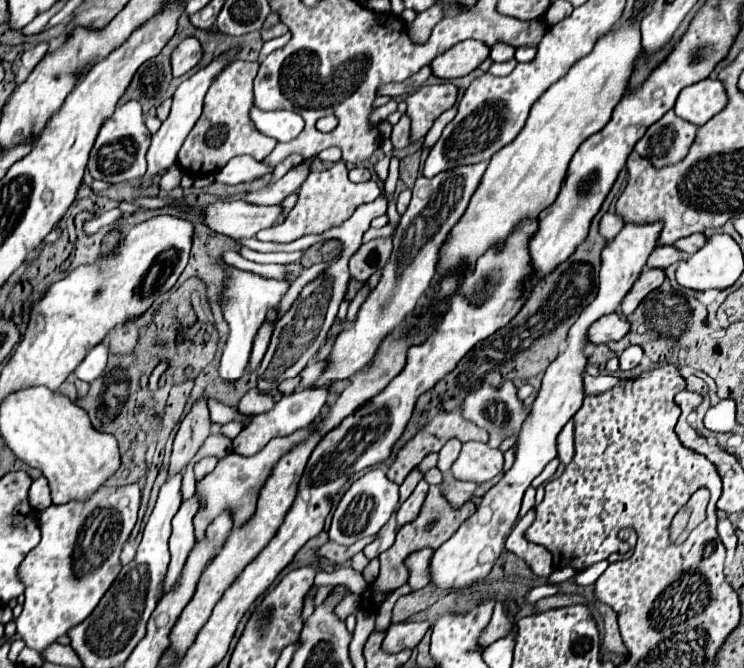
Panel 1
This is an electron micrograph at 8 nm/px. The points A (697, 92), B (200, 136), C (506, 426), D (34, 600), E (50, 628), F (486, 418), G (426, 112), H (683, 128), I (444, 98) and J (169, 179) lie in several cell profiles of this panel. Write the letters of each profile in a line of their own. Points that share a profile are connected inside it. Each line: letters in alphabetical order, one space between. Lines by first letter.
A
B
C F
D E
G I
H
J

